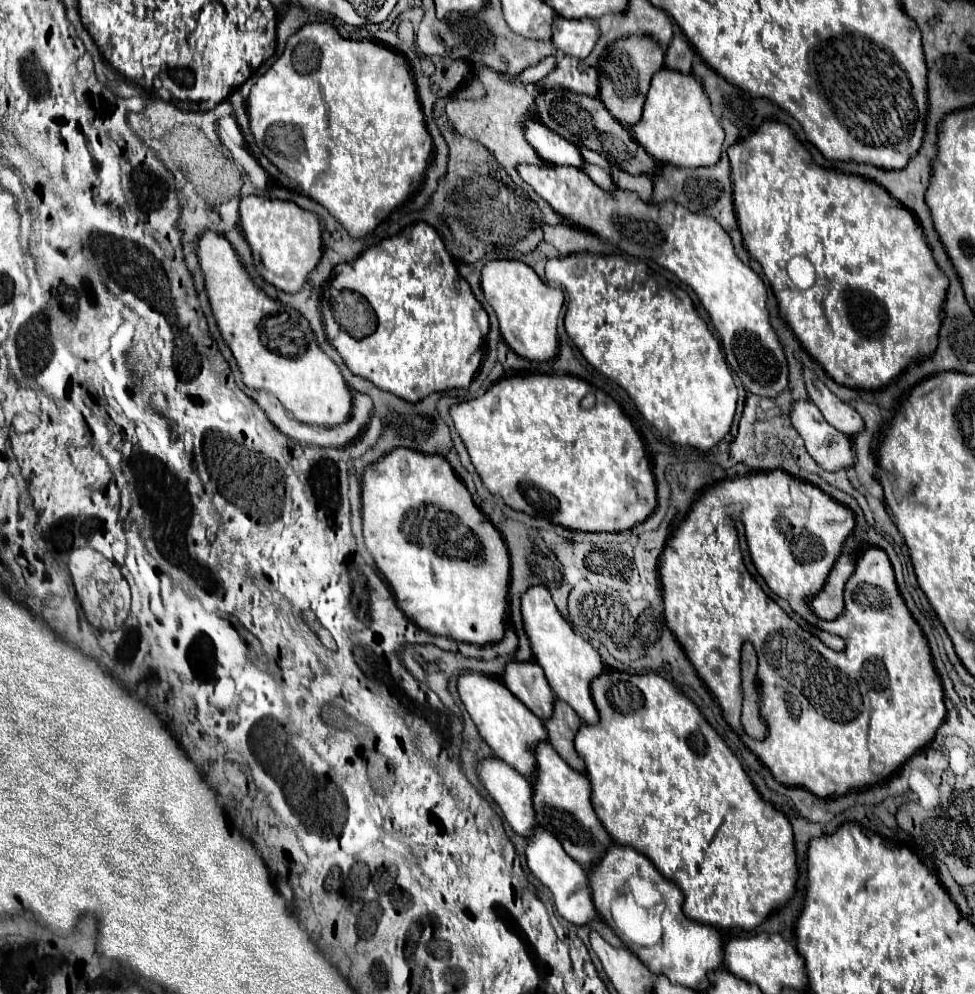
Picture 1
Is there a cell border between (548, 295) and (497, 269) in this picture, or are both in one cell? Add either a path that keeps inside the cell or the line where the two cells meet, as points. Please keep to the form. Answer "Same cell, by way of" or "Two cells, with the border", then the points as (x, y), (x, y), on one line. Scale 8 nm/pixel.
Same cell, by way of (523, 285)

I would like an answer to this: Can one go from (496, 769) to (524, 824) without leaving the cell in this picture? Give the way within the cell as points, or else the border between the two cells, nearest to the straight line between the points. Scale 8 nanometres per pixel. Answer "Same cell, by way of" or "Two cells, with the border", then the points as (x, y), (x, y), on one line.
Same cell, by way of (505, 796)

